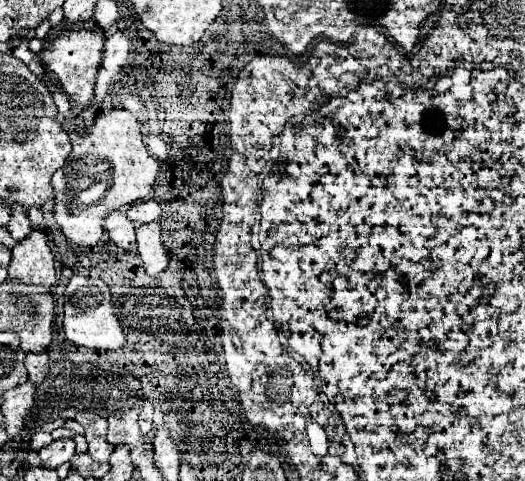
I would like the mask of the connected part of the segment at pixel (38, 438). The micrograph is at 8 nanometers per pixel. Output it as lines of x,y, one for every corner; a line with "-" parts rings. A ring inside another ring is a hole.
37,432
37,434
31,438
31,442
29,442
27,450
39,452
39,450
41,450
43,446
47,446
51,440
53,440
53,438
51,438
51,434
45,434
45,432

